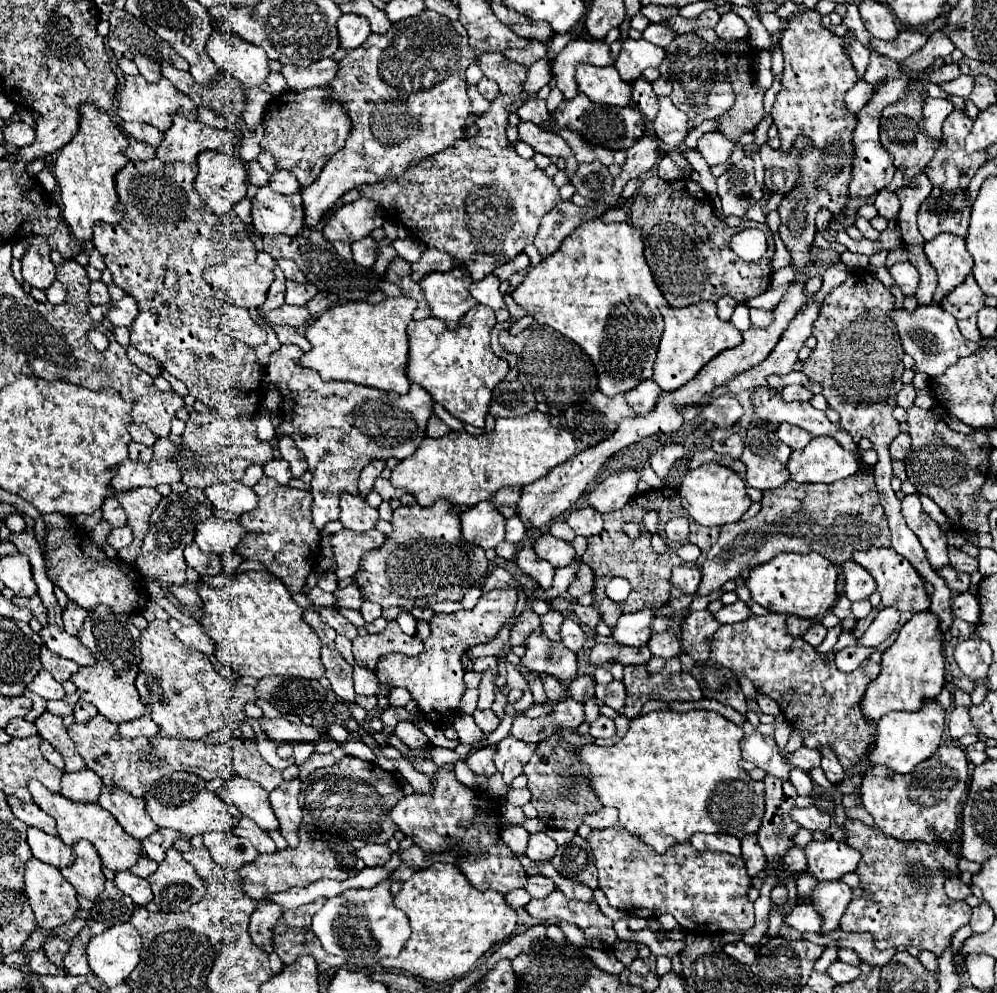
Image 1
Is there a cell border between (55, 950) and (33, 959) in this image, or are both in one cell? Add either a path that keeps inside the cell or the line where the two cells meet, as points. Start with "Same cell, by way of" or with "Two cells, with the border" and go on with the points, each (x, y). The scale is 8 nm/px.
Two cells, with the border (42, 949), (44, 951), (45, 957), (48, 957), (48, 960), (50, 962), (53, 962), (54, 964), (56, 964), (56, 966), (63, 968)

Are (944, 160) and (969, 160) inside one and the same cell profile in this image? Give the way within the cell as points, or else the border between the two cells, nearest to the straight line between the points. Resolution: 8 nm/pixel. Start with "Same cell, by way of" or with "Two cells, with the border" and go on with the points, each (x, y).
Same cell, by way of (955, 156)

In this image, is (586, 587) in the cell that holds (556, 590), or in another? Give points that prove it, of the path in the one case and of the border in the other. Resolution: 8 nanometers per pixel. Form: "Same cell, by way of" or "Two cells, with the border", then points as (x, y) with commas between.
Two cells, with the border (568, 591), (568, 586), (572, 584), (573, 579), (576, 577), (577, 565), (580, 565), (581, 563)

